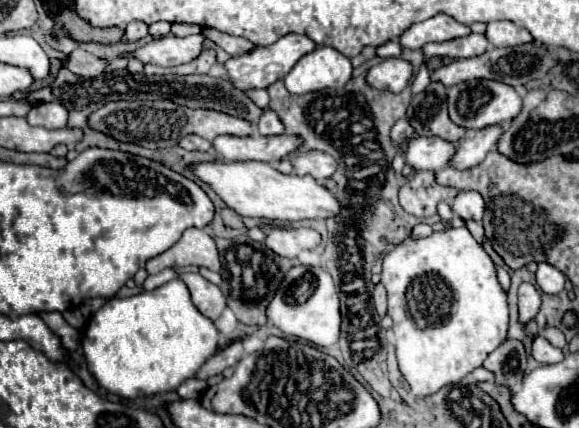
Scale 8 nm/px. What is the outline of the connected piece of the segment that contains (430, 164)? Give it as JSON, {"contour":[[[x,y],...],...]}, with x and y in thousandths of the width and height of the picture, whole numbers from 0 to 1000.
{"contour":[[[755,318],[741,322],[710,322],[703,327],[703,346],[696,355],[699,379],[713,397],[748,397],[758,402],[779,374],[779,355],[786,355],[786,336],[772,327],[758,327]]]}

